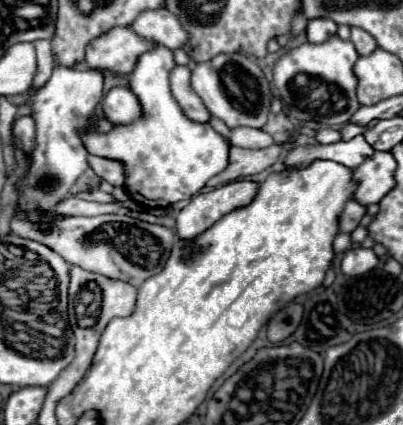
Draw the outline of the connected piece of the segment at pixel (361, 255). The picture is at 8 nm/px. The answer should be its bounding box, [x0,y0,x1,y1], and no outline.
[341,248,379,276]

